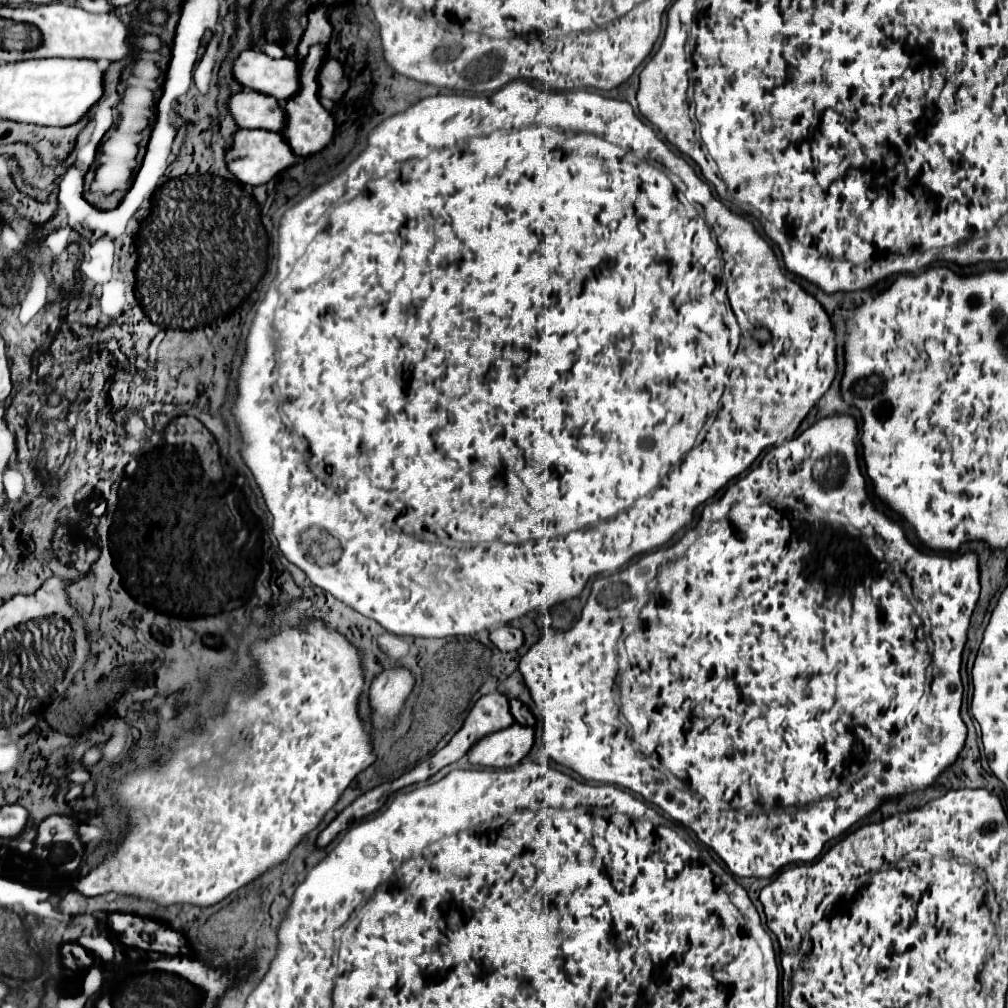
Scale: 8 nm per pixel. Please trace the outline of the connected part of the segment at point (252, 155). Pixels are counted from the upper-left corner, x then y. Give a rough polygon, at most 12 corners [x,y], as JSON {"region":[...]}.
{"region":[[236,130],[224,156],[258,186],[296,164],[278,132]]}

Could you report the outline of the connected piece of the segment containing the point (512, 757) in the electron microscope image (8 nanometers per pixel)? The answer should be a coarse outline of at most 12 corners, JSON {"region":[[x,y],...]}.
{"region":[[512,724],[468,750],[474,766],[510,768],[534,744],[534,730]]}

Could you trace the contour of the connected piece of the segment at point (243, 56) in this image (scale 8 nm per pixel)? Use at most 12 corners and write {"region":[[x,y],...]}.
{"region":[[244,50],[238,84],[278,100],[298,92],[298,62]]}

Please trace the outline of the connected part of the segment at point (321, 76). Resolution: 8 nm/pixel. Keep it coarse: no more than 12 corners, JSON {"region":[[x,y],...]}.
{"region":[[324,58],[318,70],[322,96],[336,102],[348,90],[342,66]]}

